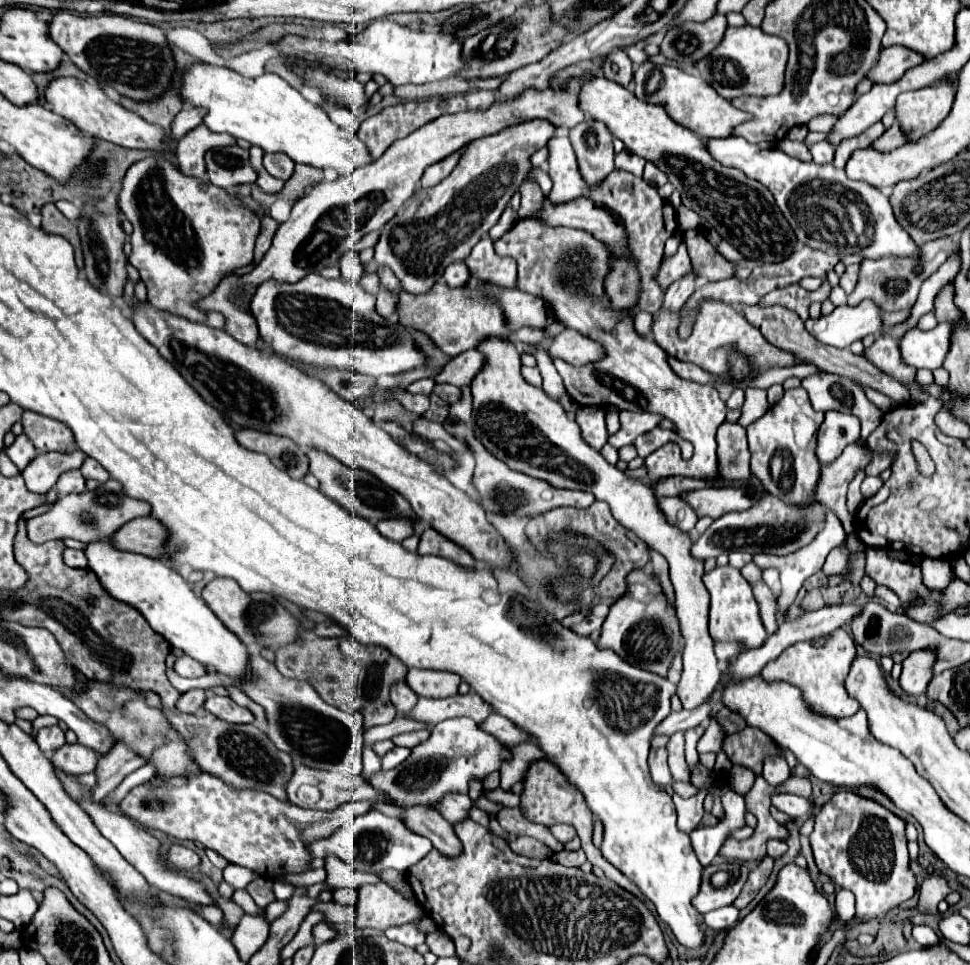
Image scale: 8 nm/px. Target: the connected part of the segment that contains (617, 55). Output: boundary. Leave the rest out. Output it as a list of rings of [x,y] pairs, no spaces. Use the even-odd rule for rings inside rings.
[[[617,49],[613,53],[609,53],[601,65],[601,71],[607,79],[619,83],[619,85],[629,85],[631,79],[633,79],[633,63],[631,59],[627,57],[625,51]]]

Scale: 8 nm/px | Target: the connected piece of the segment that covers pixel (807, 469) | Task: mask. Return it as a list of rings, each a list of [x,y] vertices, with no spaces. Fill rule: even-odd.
[[[803,387],[785,391],[783,399],[773,405],[761,419],[747,427],[751,473],[761,479],[765,489],[793,507],[809,507],[819,483],[819,461],[815,457],[815,435],[823,413],[813,411]]]

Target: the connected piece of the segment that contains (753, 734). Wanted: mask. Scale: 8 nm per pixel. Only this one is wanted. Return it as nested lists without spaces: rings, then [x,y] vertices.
[[[745,727],[743,731],[727,735],[727,739],[723,741],[723,751],[733,763],[745,765],[753,769],[755,775],[761,775],[763,757],[775,753],[775,747],[761,729]]]

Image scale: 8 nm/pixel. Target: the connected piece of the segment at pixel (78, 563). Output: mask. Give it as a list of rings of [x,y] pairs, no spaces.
[[[65,549],[63,553],[63,561],[69,565],[69,567],[87,567],[87,559],[85,559],[85,553],[83,551],[75,551],[75,549]]]

